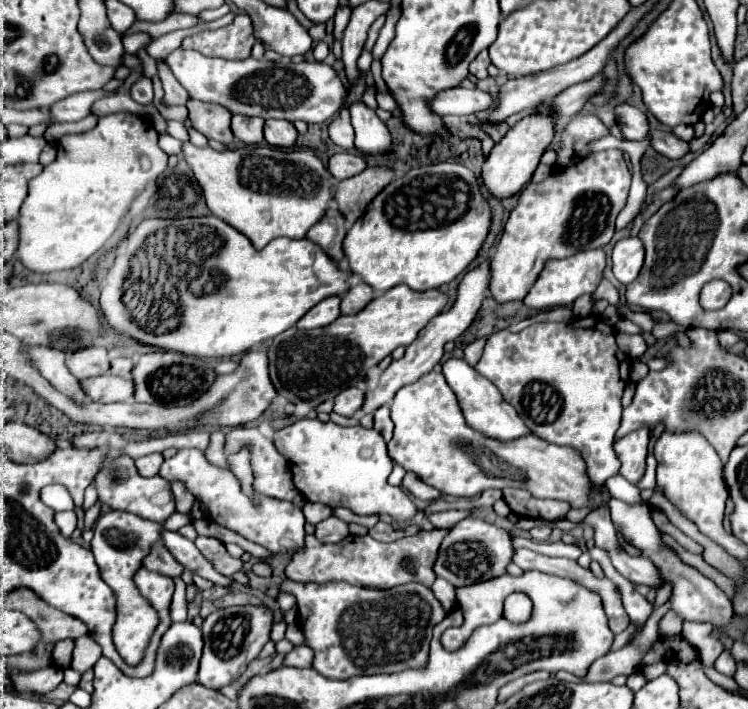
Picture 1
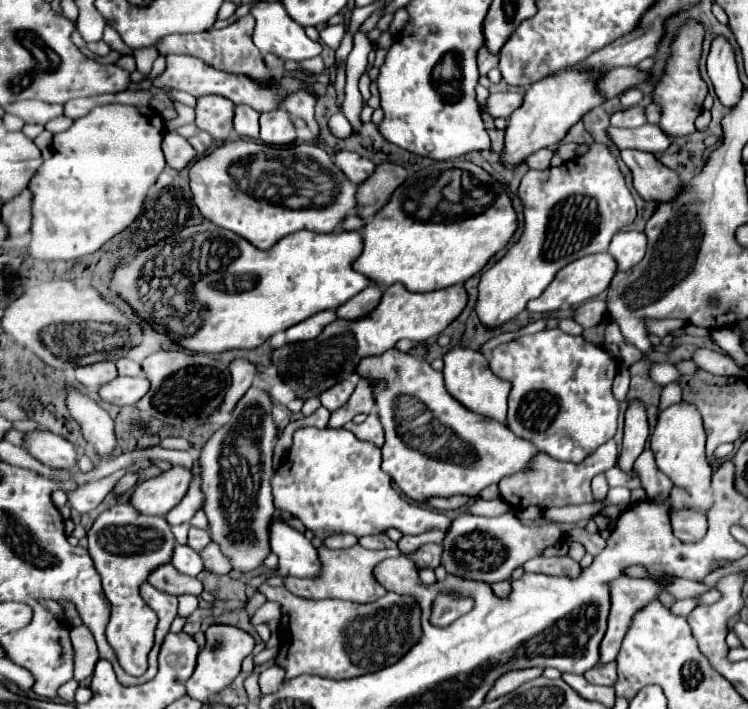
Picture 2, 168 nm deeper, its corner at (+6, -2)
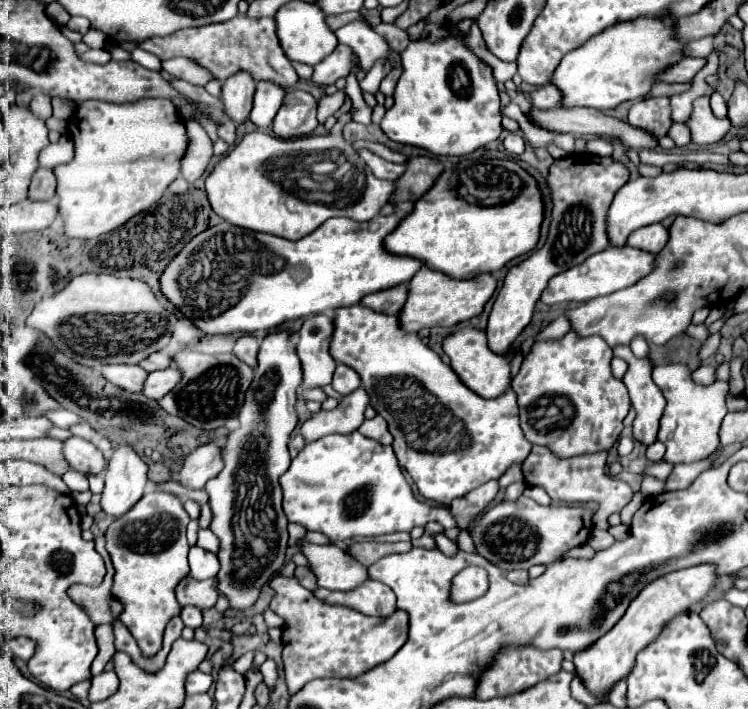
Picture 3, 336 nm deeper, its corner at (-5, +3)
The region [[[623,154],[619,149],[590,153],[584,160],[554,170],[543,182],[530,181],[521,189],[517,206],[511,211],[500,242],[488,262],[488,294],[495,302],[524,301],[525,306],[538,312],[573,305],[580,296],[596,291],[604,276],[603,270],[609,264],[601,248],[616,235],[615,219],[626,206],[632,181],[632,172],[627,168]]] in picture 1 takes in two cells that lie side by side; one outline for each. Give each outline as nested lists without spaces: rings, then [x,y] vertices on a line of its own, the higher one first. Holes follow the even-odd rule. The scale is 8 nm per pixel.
[[[619,149],[590,153],[584,160],[564,166],[563,169],[554,170],[543,182],[536,184],[530,181],[521,189],[517,206],[511,211],[500,242],[488,262],[490,267],[488,294],[495,302],[505,304],[524,301],[527,293],[530,293],[530,288],[538,281],[546,263],[555,259],[573,257],[584,250],[602,248],[611,242],[611,238],[616,235],[615,219],[626,206],[625,202],[627,202],[632,181],[632,172],[627,168],[623,154],[623,150]]]
[[[601,248],[584,250],[573,257],[555,259],[555,261],[546,263],[538,281],[530,288],[530,293],[527,293],[527,297],[524,299],[525,306],[534,312],[544,311],[550,308],[573,305],[580,296],[593,294],[604,276],[603,270],[609,264],[603,251]]]

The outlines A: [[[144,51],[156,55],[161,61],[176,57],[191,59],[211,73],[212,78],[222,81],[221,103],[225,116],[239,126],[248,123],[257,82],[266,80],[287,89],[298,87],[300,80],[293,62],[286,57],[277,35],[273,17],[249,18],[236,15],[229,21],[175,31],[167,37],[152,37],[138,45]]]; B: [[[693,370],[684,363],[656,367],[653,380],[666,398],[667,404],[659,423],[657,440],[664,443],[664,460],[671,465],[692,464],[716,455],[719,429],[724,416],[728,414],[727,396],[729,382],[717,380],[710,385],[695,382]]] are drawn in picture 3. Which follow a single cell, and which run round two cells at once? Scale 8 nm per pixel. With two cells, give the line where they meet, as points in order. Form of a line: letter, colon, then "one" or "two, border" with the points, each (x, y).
A: two, border (257, 81), (246, 71), (238, 70), (228, 76), (223, 82)
B: one

